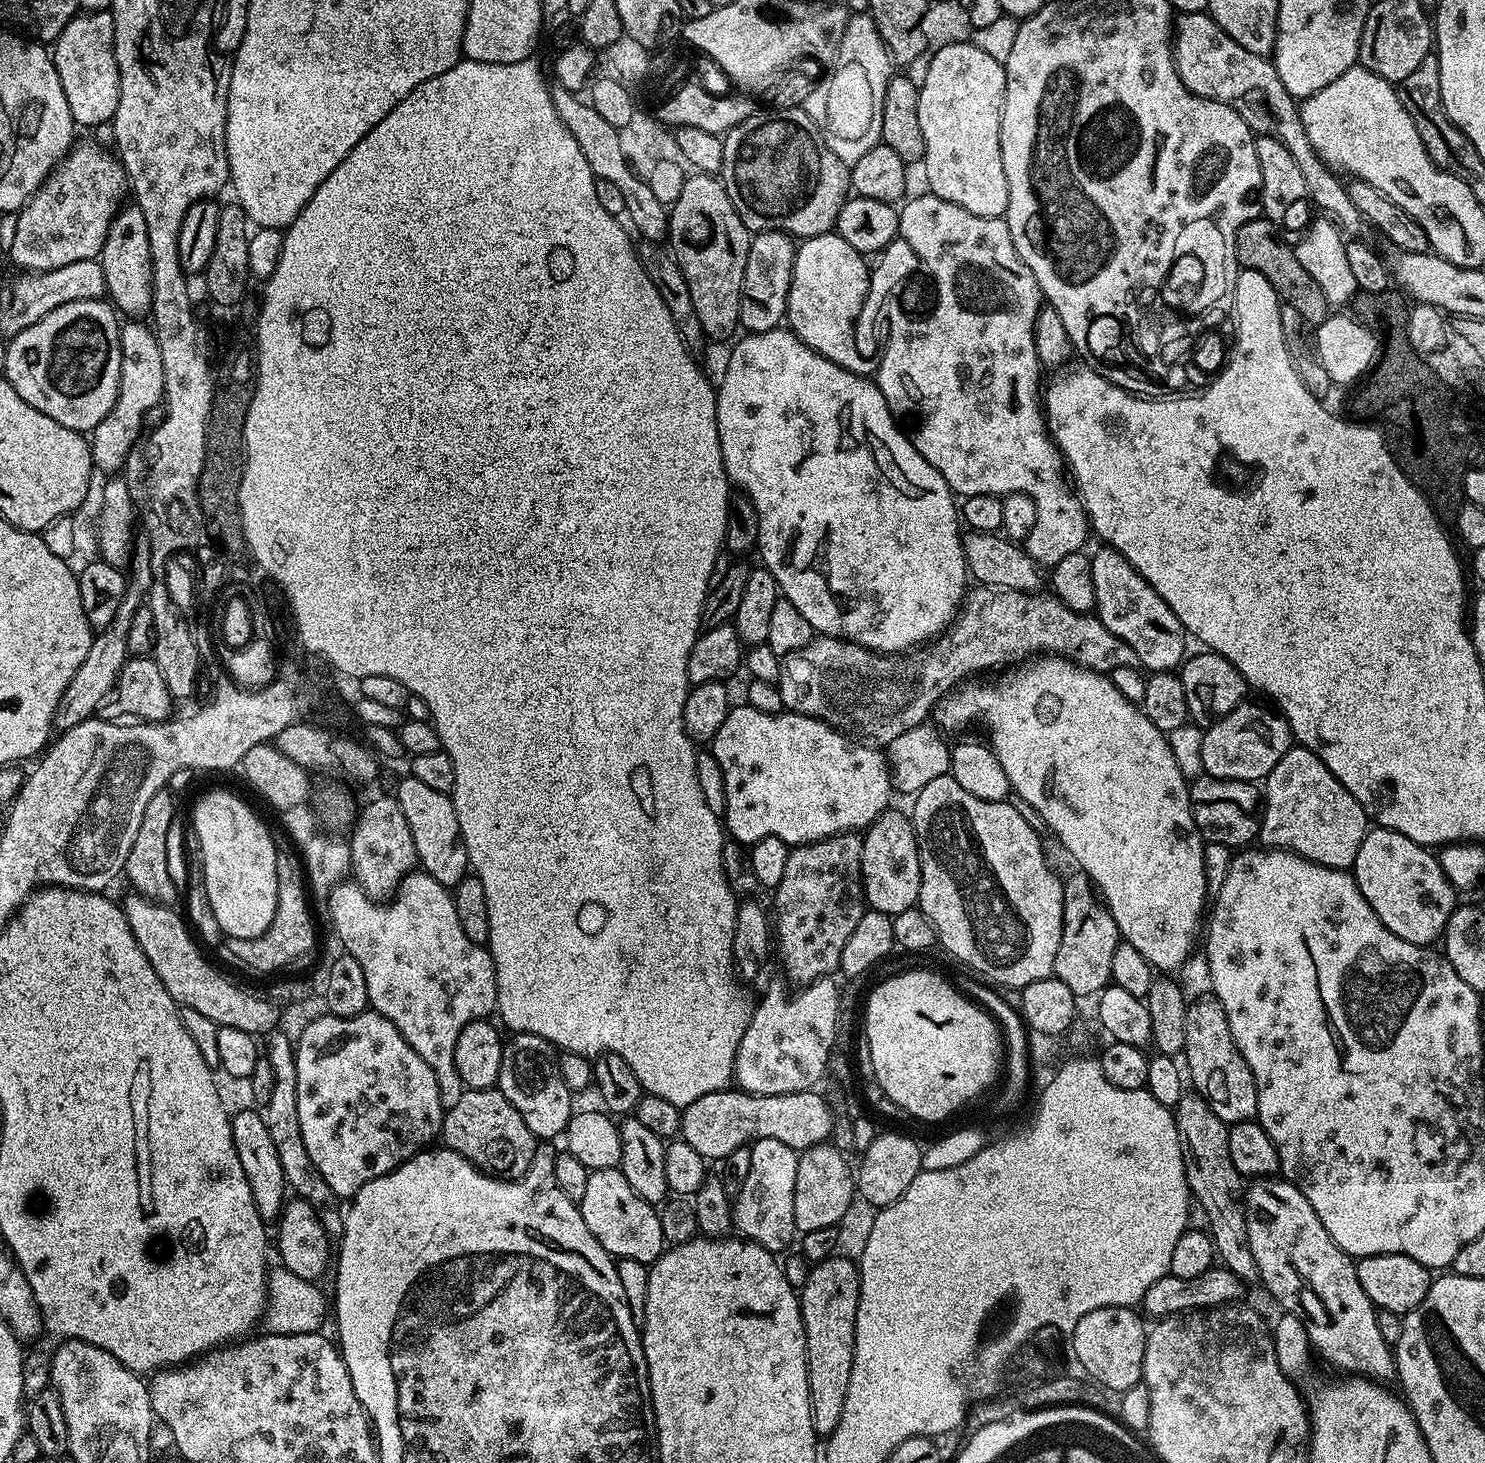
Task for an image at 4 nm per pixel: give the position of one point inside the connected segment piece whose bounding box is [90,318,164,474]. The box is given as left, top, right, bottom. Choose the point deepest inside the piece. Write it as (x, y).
(141, 386)

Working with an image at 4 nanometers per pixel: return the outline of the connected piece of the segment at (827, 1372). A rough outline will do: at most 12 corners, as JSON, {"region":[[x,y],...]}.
{"region":[[833,1254],[798,1292],[812,1421],[831,1436],[856,1349],[860,1269]]}

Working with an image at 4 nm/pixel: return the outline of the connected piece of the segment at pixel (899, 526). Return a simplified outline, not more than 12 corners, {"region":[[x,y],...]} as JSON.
{"region":[[784,326],[716,421],[759,563],[813,633],[927,645],[970,584],[958,500],[882,390]]}

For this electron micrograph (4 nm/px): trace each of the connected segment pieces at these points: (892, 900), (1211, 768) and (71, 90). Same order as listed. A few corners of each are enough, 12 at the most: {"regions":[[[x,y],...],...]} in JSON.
{"regions":[[[895,810],[863,833],[860,874],[874,912],[917,907],[911,819]],[[1245,702],[1203,729],[1202,766],[1260,782],[1294,737],[1279,711]],[[81,11],[51,49],[81,129],[118,110],[111,11]]]}

